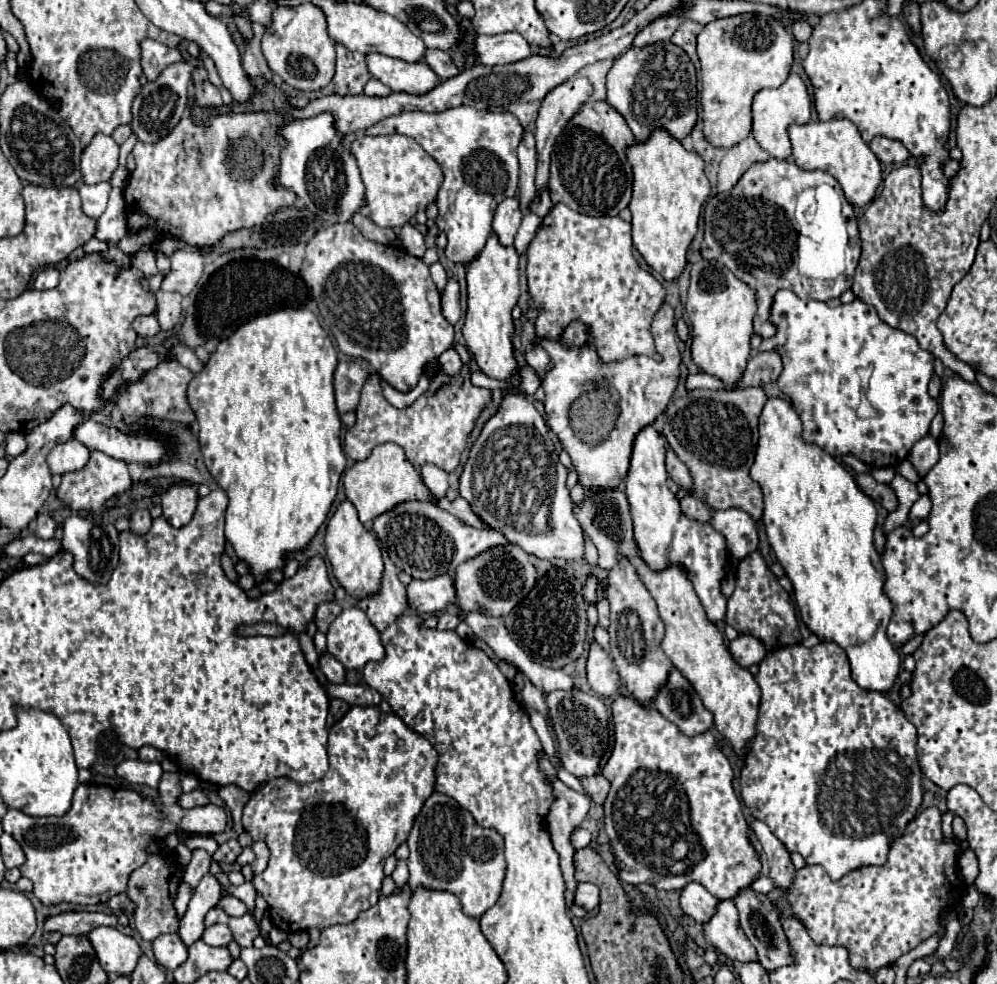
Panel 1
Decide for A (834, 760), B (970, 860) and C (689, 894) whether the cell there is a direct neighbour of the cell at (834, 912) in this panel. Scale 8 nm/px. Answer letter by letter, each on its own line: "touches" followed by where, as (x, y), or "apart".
A: touches (863, 866)
B: touches (958, 869)
C: apart

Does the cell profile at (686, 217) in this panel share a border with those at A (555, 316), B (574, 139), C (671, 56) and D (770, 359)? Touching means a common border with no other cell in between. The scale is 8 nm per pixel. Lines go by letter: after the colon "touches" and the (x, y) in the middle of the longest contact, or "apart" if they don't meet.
A: touches (630, 234)
B: touches (631, 170)
C: touches (663, 130)
D: apart

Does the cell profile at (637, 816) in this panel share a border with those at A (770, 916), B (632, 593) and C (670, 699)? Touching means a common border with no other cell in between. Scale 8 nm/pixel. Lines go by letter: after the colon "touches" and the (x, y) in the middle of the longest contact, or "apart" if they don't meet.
A: touches (740, 890)
B: touches (637, 701)
C: touches (677, 726)

